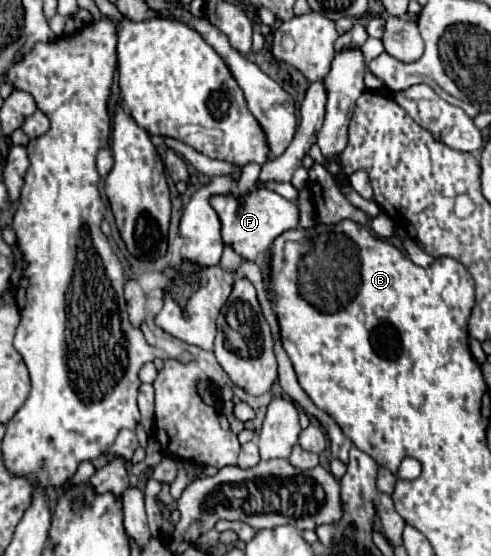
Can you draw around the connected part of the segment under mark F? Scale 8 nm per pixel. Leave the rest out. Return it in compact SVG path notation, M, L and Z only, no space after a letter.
M254 188L246 192L244 198L238 198L236 194L224 194L224 196L212 196L210 198L212 208L216 210L220 222L222 222L222 240L226 246L232 246L234 252L238 252L244 260L256 262L260 254L264 254L276 236L282 232L298 226L298 206L282 198L280 194L268 190L268 188Z

